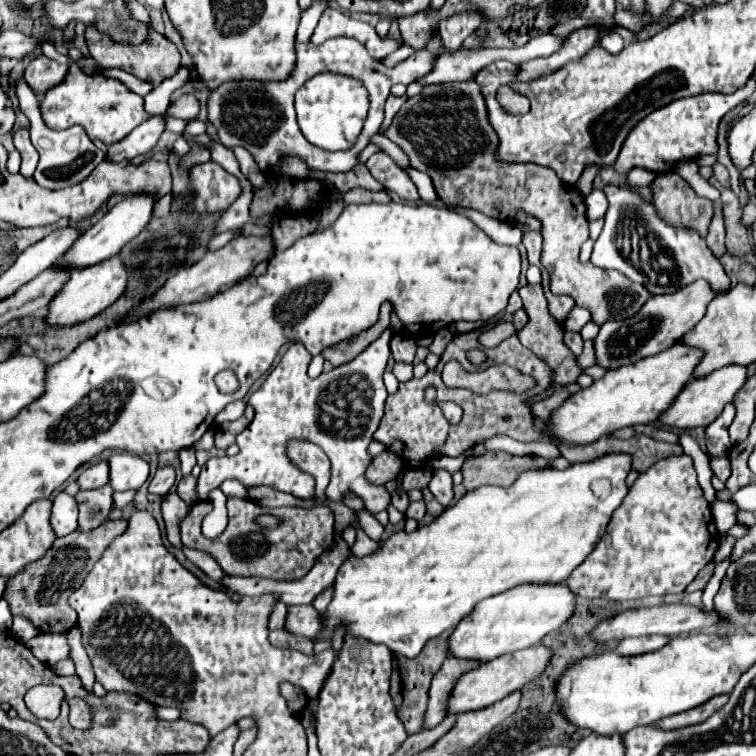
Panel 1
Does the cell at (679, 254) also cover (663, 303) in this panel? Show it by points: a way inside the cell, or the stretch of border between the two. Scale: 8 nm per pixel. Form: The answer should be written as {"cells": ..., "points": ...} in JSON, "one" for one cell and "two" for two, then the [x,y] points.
{"cells":"two","points":[[651,295],[671,294],[699,279],[707,280],[717,294]]}

